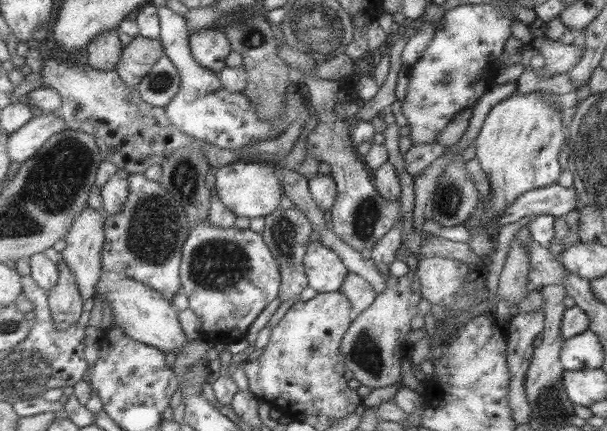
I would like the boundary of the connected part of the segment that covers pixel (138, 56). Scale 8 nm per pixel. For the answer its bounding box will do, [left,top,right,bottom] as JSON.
[114,34,163,86]

